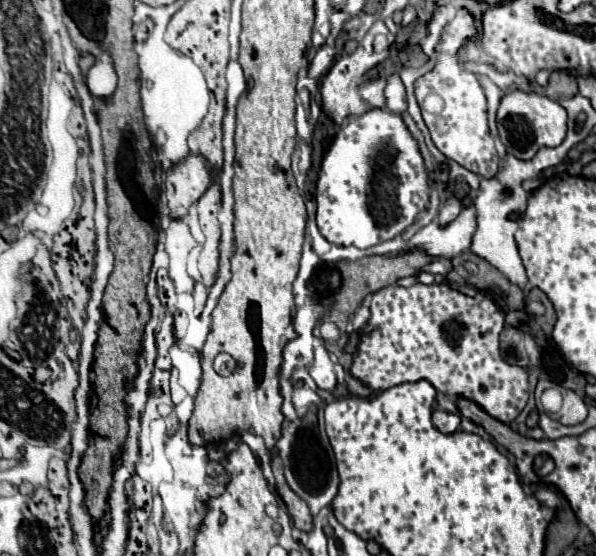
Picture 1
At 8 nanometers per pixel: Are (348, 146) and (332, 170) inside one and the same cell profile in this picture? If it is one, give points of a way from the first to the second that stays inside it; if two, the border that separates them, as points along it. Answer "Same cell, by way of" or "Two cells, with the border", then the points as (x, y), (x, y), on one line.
Same cell, by way of (344, 158)

